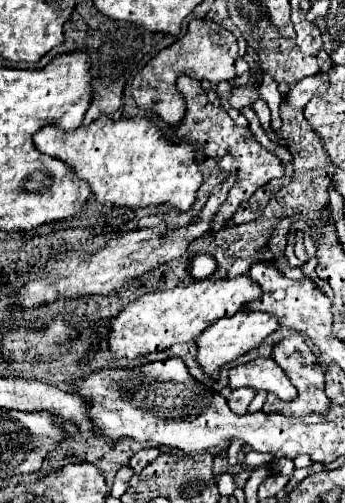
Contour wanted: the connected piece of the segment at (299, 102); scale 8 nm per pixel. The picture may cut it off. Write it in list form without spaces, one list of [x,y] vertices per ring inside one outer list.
[[[319,72],[313,76],[305,76],[295,88],[293,92],[289,92],[285,96],[287,106],[289,108],[303,108],[315,94],[323,94],[329,88],[329,78],[327,72]]]

